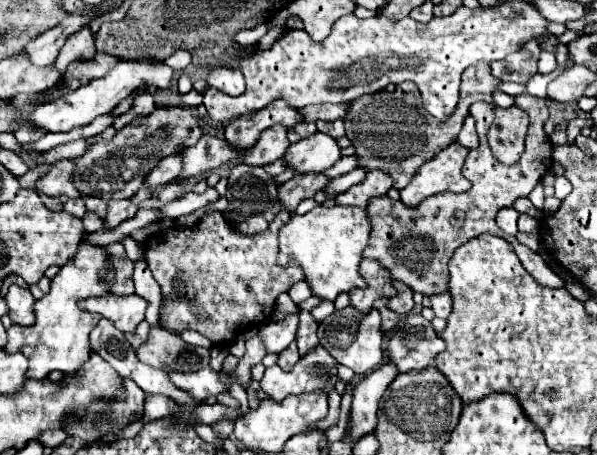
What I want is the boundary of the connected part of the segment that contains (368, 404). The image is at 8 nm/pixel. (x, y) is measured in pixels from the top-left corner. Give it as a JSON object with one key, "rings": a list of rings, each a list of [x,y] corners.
{"rings":[[[388,362],[388,364],[378,366],[372,374],[364,376],[354,386],[354,400],[352,400],[352,410],[350,410],[352,436],[360,438],[376,428],[380,398],[396,376],[398,376],[396,364]]]}

